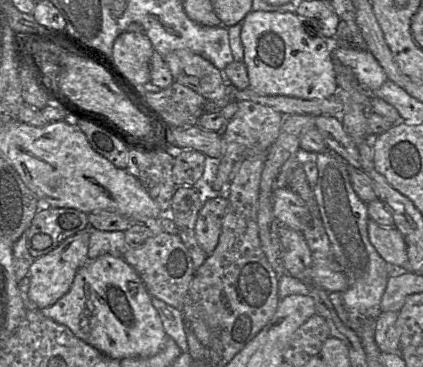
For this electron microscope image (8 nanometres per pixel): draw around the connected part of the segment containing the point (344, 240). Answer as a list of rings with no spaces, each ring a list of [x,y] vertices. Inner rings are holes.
[[[330,150],[315,154],[314,159],[318,168],[318,179],[313,187],[314,197],[330,241],[331,257],[341,266],[347,279],[348,286],[342,298],[349,314],[349,327],[357,332],[361,316],[377,319],[381,313],[381,298],[393,266],[380,256],[369,240],[367,204],[352,187],[349,164]]]

